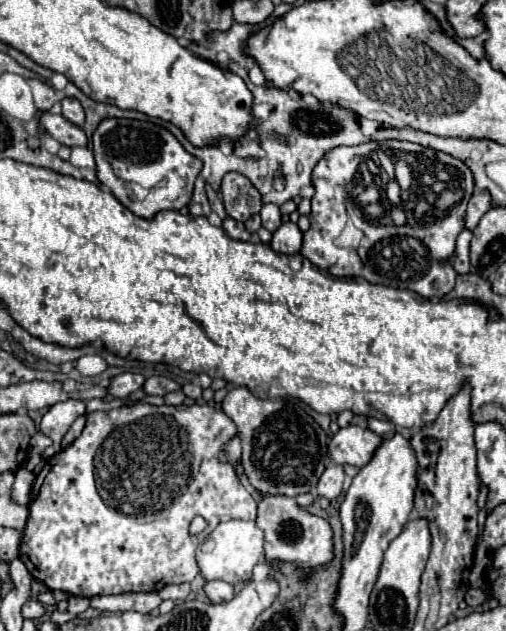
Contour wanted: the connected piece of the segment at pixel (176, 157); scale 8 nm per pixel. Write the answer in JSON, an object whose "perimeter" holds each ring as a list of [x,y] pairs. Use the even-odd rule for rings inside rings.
{"perimeter":[[[102,119],[92,135],[96,173],[102,185],[106,185],[118,201],[132,209],[138,217],[148,219],[150,215],[162,209],[182,209],[188,205],[194,189],[194,181],[202,171],[202,161],[190,155],[180,141],[164,127],[150,121],[136,119]],[[126,183],[138,183],[144,189],[150,189],[146,199],[138,201],[128,197]]]}

